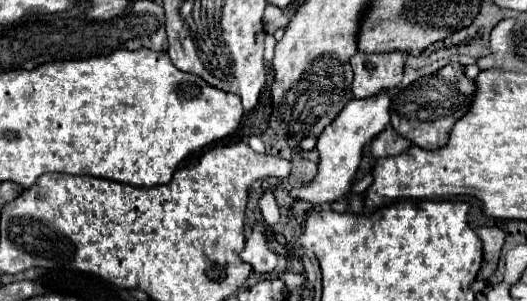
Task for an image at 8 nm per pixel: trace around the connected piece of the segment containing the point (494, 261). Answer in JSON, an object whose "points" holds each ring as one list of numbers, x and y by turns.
{"points":[[478,227,476,235,484,243,484,263,478,273,478,279,488,279,494,275,498,267,498,259,500,259,500,251,502,251,506,235,500,227]]}

